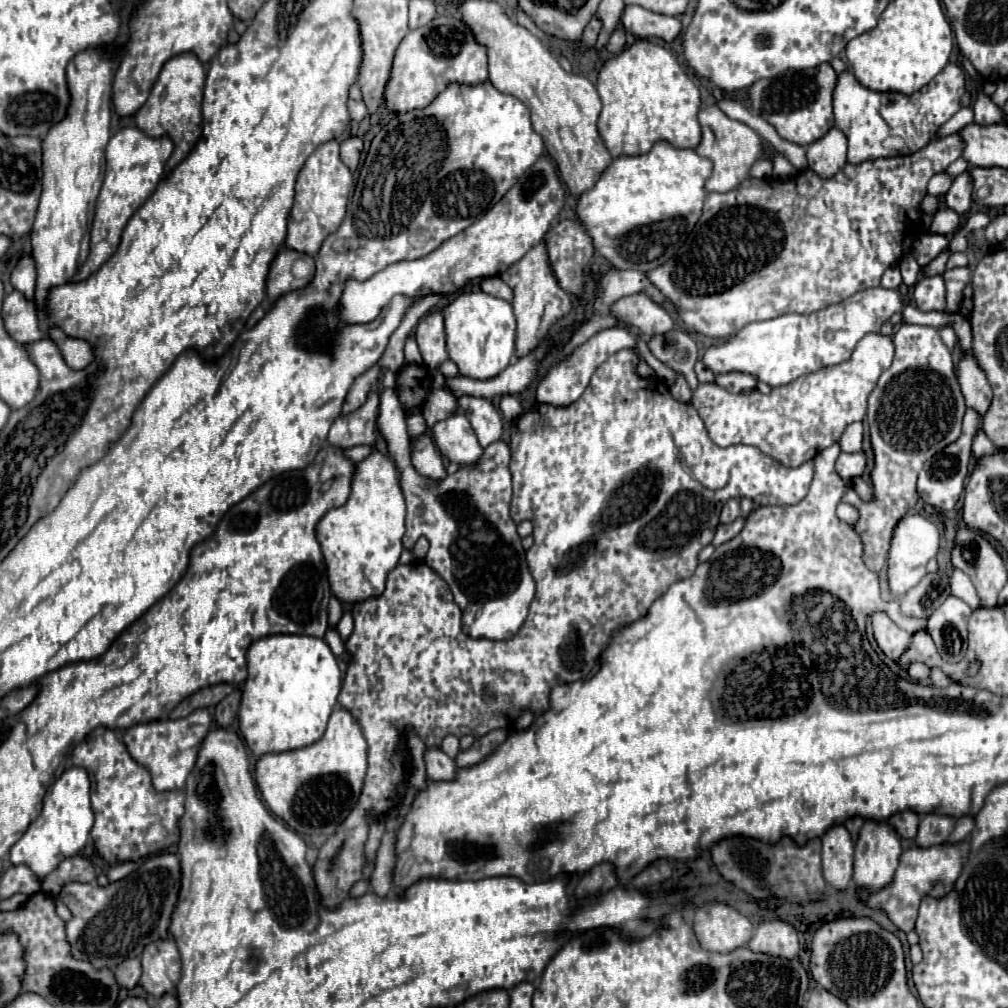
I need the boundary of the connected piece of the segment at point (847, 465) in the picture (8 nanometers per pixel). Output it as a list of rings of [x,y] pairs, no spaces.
[[[865,451],[841,453],[839,459],[837,459],[837,473],[847,485],[851,485],[853,479],[863,477],[865,469],[867,469],[867,455],[865,455]]]

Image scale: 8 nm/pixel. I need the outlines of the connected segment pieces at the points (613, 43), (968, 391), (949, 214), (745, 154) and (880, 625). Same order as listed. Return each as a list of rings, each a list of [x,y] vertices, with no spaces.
[[[617,29],[617,31],[611,35],[609,43],[607,43],[607,51],[609,51],[609,53],[619,53],[619,51],[625,49],[625,45],[627,45],[627,35],[625,35],[623,29]]]
[[[967,351],[959,359],[959,363],[957,363],[957,381],[961,385],[967,407],[977,409],[983,415],[987,411],[991,399],[993,399],[993,391],[991,391],[991,385],[987,381],[987,375],[979,367],[973,351]]]
[[[941,207],[935,217],[933,217],[933,223],[929,227],[927,233],[931,235],[947,235],[951,237],[951,233],[955,233],[959,229],[959,215],[947,207]]]
[[[717,105],[701,109],[699,111],[699,123],[703,127],[703,139],[695,151],[713,161],[713,175],[709,177],[705,189],[717,191],[717,193],[727,193],[727,191],[735,189],[739,183],[743,183],[743,179],[749,177],[751,167],[765,153],[765,141],[745,123],[729,119]]]
[[[873,613],[871,623],[873,623],[875,641],[889,659],[897,659],[909,647],[911,633],[899,629],[885,613]]]

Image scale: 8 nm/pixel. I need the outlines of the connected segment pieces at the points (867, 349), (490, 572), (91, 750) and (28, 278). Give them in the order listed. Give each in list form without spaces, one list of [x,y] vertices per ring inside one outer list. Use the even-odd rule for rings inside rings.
[[[871,333],[859,341],[849,361],[799,377],[789,385],[773,389],[771,395],[763,395],[757,389],[747,393],[729,393],[715,383],[699,383],[693,391],[691,405],[703,419],[709,437],[719,447],[737,443],[755,445],[779,463],[799,467],[825,447],[837,443],[849,423],[865,417],[867,397],[891,361],[893,339],[881,333]]]
[[[387,388],[380,396],[377,427],[401,473],[401,489],[407,501],[407,533],[419,533],[429,539],[431,547],[425,563],[449,585],[463,613],[465,635],[495,641],[515,637],[535,595],[535,581],[527,569],[517,525],[509,515],[513,491],[508,445],[504,441],[492,443],[477,463],[461,467],[441,483],[425,481],[409,459],[405,409],[397,391]]]
[[[97,727],[95,731],[91,731],[87,739],[73,749],[71,761],[73,765],[79,763],[79,767],[83,767],[89,775],[95,777],[97,799],[91,793],[91,805],[95,813],[95,825],[91,829],[91,837],[95,841],[99,855],[107,863],[131,861],[149,853],[157,853],[179,841],[179,819],[183,815],[185,793],[155,791],[149,771],[127,753],[123,741],[117,737],[113,729]],[[153,825],[161,825],[165,829],[165,839],[147,845],[145,835]]]
[[[21,257],[11,273],[11,283],[17,291],[21,291],[27,299],[33,299],[35,293],[35,265],[31,257]]]

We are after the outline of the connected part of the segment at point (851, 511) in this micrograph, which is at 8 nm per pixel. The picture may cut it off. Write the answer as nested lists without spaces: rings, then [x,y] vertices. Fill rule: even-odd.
[[[839,503],[837,517],[849,525],[855,525],[859,521],[859,511],[857,511],[857,507],[851,507],[849,503]]]

